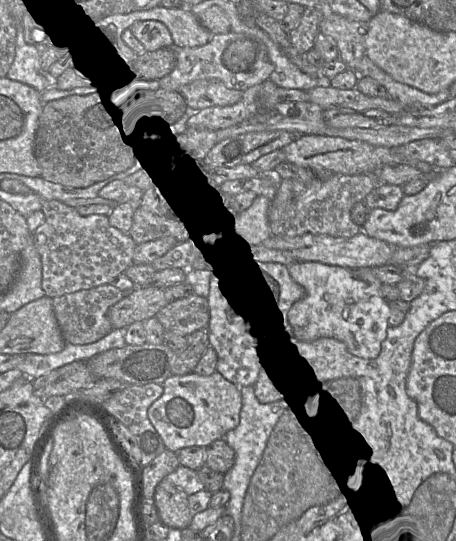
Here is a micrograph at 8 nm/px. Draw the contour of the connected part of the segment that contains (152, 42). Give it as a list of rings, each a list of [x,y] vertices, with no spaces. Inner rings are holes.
[[[137,20],[126,26],[143,50],[155,51],[173,47],[173,39],[169,29],[159,21]]]

